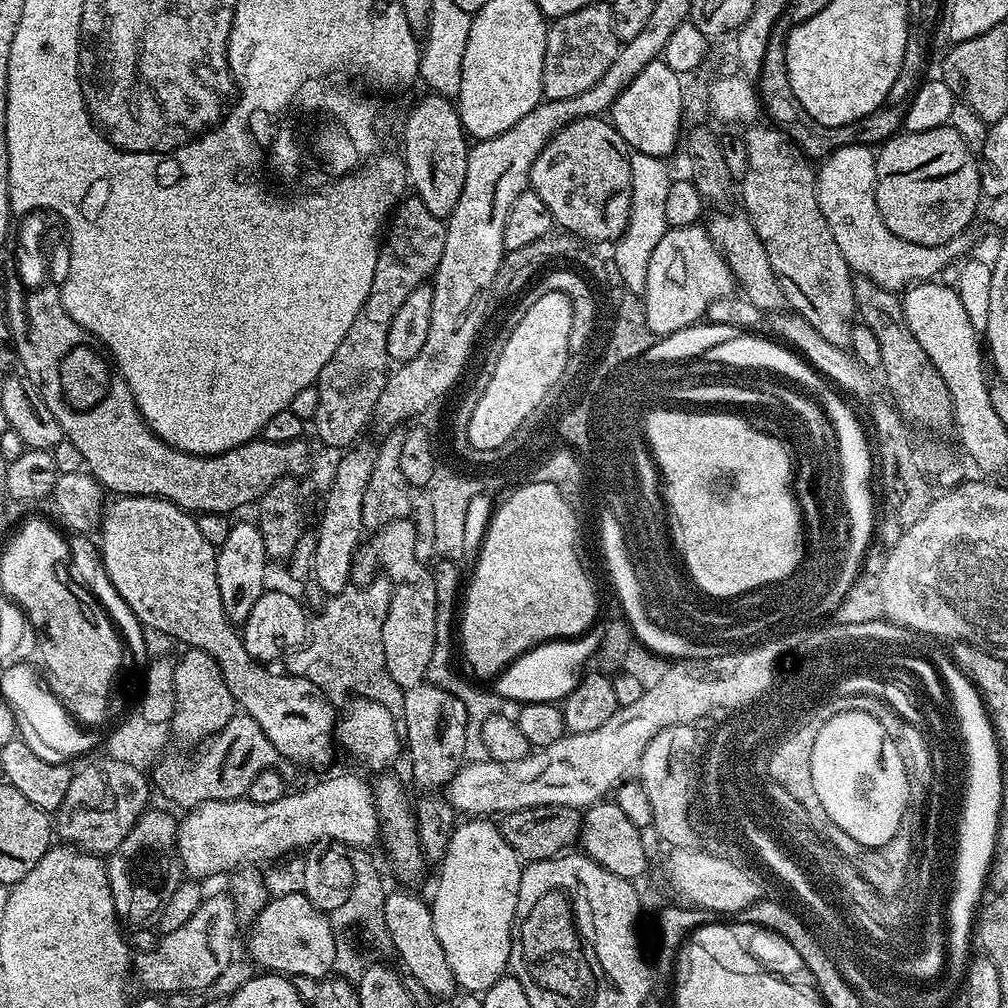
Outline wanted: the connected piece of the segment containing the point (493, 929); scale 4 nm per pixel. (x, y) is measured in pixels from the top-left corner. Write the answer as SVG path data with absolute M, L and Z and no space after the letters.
M468 818L465 821L465 824L457 823L452 829L444 859L438 864L440 877L430 895L430 907L434 918L434 934L438 934L438 942L442 942L442 954L446 954L446 962L457 985L465 993L483 994L510 968L508 955L512 949L512 923L516 920L522 861L504 841L499 827L491 819Z

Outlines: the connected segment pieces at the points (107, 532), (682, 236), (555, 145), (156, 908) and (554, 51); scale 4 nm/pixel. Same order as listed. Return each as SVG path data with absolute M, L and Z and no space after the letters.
M116 496L105 507L98 525L98 547L106 574L114 589L126 600L130 609L137 615L145 629L153 628L164 636L173 636L181 640L188 648L200 648L222 670L222 678L226 686L230 686L230 694L237 705L258 722L262 734L270 738L277 753L296 764L309 764L312 768L320 768L332 760L334 749L334 725L338 712L333 701L314 682L304 676L290 676L287 671L271 672L271 667L252 659L246 654L241 633L226 618L226 610L222 610L222 594L218 594L218 578L216 577L217 545L206 542L198 530L196 516L184 511L170 500L161 496Z
M703 223L669 228L650 254L650 270L646 274L646 290L642 301L645 310L647 331L661 338L699 324L705 319L710 305L724 296L733 295L736 278L724 256L716 249Z
M587 116L572 120L552 135L552 140L534 158L534 166L528 175L531 191L546 202L553 221L563 231L572 233L581 241L609 240L615 242L626 230L630 218L630 198L632 197L632 161L626 151L624 139L607 119Z
M145 810L119 846L106 860L115 915L131 926L144 926L159 913L164 901L182 882L180 858L176 854L177 817L168 812Z
M589 2L565 16L555 17L548 25L546 38L546 58L542 70L542 90L544 100L574 98L594 82L598 82L610 70L610 62L620 53L622 41L616 36L612 21L611 3Z

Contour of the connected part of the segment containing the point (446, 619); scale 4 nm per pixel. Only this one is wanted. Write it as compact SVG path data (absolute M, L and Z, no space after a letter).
M439 559L436 566L433 565L433 578L435 582L435 644L431 650L430 666L427 667L427 674L425 679L439 688L445 689L450 693L457 691L456 687L462 688L460 699L467 712L467 746L464 751L465 759L469 763L476 763L488 759L486 750L480 744L480 727L488 718L497 715L502 706L502 699L499 694L491 689L484 690L478 686L468 684L464 678L459 678L456 668L454 666L454 656L452 654L452 644L454 648L454 623L456 620L456 613L454 614L454 604L458 602L460 591L462 588L462 580L460 584L460 574L458 572L459 565L452 560Z

